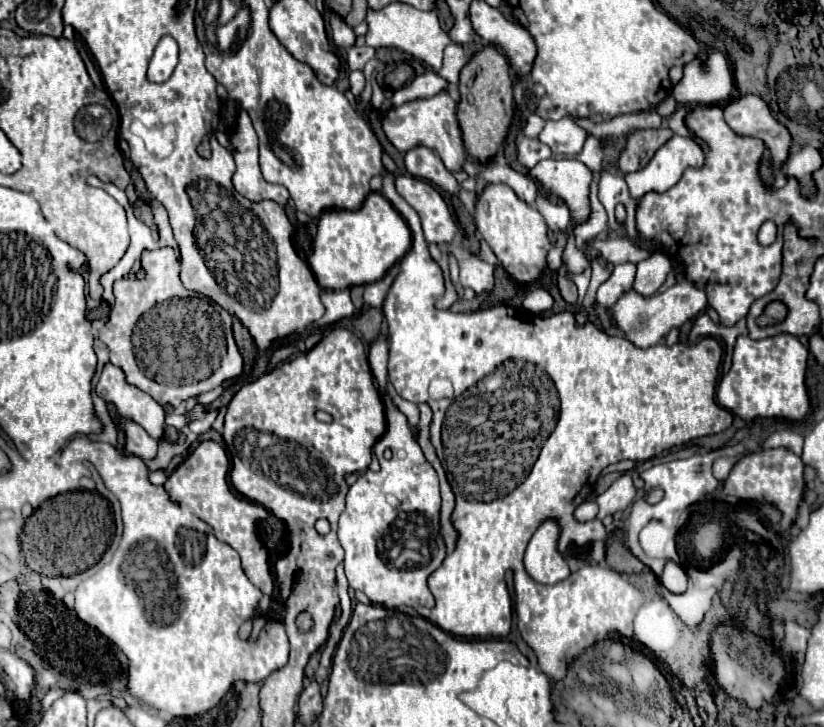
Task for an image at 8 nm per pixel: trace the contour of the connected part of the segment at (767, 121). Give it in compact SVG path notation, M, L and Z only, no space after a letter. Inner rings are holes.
M742 95L728 103L724 107L724 119L736 133L760 137L772 151L774 167L780 169L788 157L790 133L772 117L770 107L758 95Z

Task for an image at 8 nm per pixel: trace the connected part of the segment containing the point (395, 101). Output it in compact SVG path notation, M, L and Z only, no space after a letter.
M426 71L422 75L416 75L412 83L396 89L392 95L392 105L404 105L406 101L434 97L440 91L448 91L448 83L444 83L444 79L440 79L440 75L436 75L434 71Z

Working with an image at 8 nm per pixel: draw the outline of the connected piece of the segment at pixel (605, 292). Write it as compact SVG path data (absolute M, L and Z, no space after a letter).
M624 263L624 265L616 265L610 279L604 281L598 289L598 297L596 301L610 309L626 291L630 291L632 287L632 281L634 281L634 271L636 267L632 263Z

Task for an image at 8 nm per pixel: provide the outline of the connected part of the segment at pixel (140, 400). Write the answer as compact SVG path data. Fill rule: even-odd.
M106 363L98 385L96 385L98 397L102 397L106 403L114 405L120 417L134 419L148 435L154 439L162 439L164 435L164 409L144 391L138 387L132 387L124 379L124 371L120 367Z

